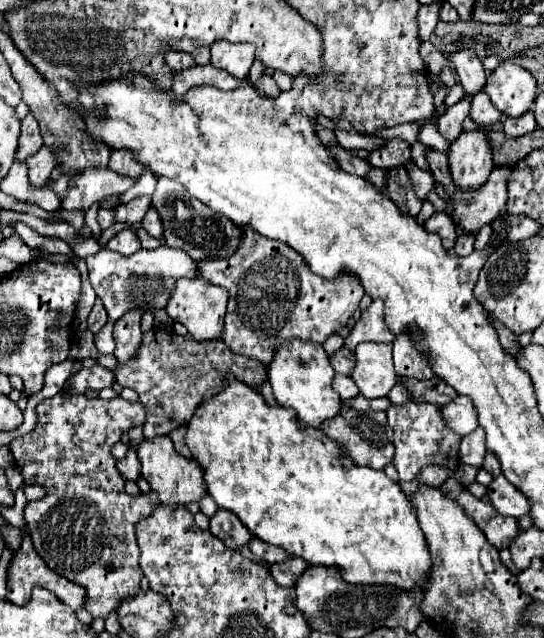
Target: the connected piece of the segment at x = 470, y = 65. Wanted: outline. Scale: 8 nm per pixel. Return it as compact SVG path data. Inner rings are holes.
M460 50L458 54L452 54L450 60L456 64L456 74L458 74L460 86L464 88L466 96L474 96L484 90L486 72L484 72L482 62L478 60L476 52Z

